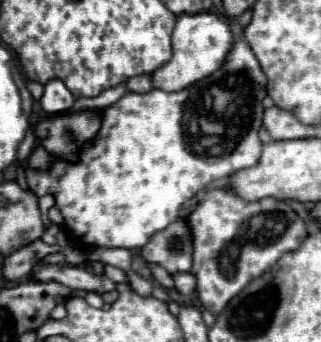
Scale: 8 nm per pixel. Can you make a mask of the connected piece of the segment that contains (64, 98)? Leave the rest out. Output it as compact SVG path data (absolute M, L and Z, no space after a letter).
M59 79L45 83L45 91L43 91L43 97L41 97L41 107L43 107L45 113L67 111L73 103L75 103L75 97Z

